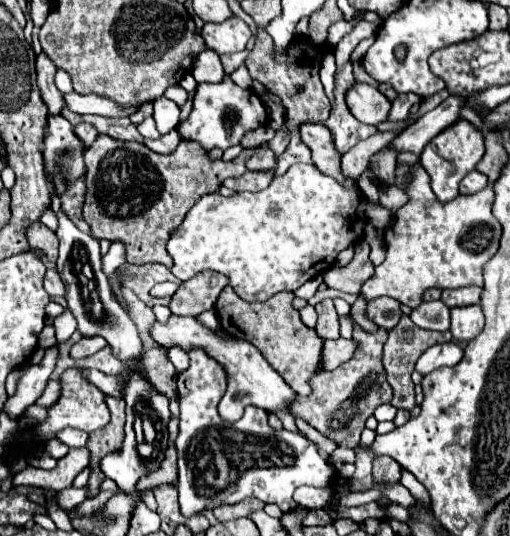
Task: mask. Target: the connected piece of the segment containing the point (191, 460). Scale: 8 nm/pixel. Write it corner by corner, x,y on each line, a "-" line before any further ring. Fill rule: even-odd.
203,350
189,352
191,366
177,378
179,394
179,510
183,516
203,514
203,510
217,508
221,504
237,504
245,498
259,498
265,504
277,504
283,512
295,510
293,493
302,485
331,486
335,470
311,444
297,432
273,430
267,424
267,412
257,406
247,406
239,422
225,422
217,412
217,402
225,394
227,376
223,366
203,354
-
211,460
227,460
229,474
227,486
213,492
211,496

